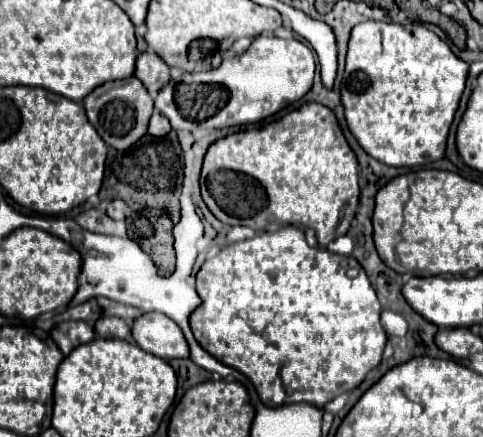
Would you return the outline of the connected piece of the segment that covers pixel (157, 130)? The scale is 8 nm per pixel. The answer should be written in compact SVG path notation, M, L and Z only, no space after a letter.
M157 110L153 112L151 120L149 120L149 134L155 138L163 138L171 132L171 124L169 120L165 120L165 116L161 116Z

